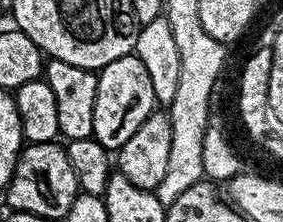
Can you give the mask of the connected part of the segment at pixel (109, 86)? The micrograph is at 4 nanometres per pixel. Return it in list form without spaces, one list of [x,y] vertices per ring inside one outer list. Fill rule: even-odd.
[[[135,55],[118,57],[118,61],[110,61],[110,65],[99,68],[96,80],[98,93],[94,97],[94,129],[92,134],[96,140],[115,153],[120,150],[130,137],[134,137],[138,125],[150,117],[157,106],[154,97],[154,85],[150,85],[150,77],[146,74],[146,65]]]

